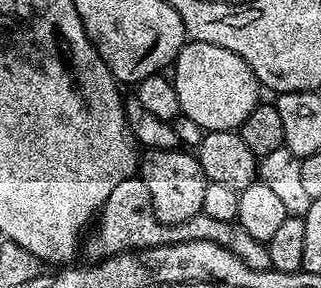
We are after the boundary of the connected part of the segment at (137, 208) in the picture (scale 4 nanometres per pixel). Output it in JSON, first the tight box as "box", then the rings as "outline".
{"box":[87,175,271,271],"outline":[[[138,175],[125,179],[125,183],[118,185],[113,195],[105,199],[102,209],[97,214],[94,229],[95,234],[87,245],[87,253],[91,259],[116,257],[119,253],[134,253],[136,249],[152,249],[186,241],[212,241],[237,255],[237,259],[241,259],[246,266],[253,267],[253,271],[265,271],[271,268],[266,244],[253,239],[253,235],[245,231],[245,227],[234,221],[221,223],[221,219],[209,219],[209,215],[201,212],[185,223],[164,225],[162,219],[155,214],[155,204],[149,195],[149,187],[145,187],[142,177]]]}

